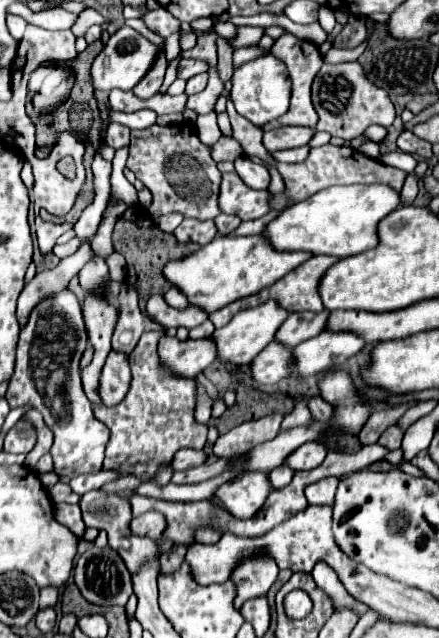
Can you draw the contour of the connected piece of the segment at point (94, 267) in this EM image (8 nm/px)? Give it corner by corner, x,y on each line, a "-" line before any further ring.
95,256
91,262
87,262
87,266
79,272
79,282
85,292
101,296
109,304
115,304
117,294
121,290
121,282
111,280
105,260
99,256

